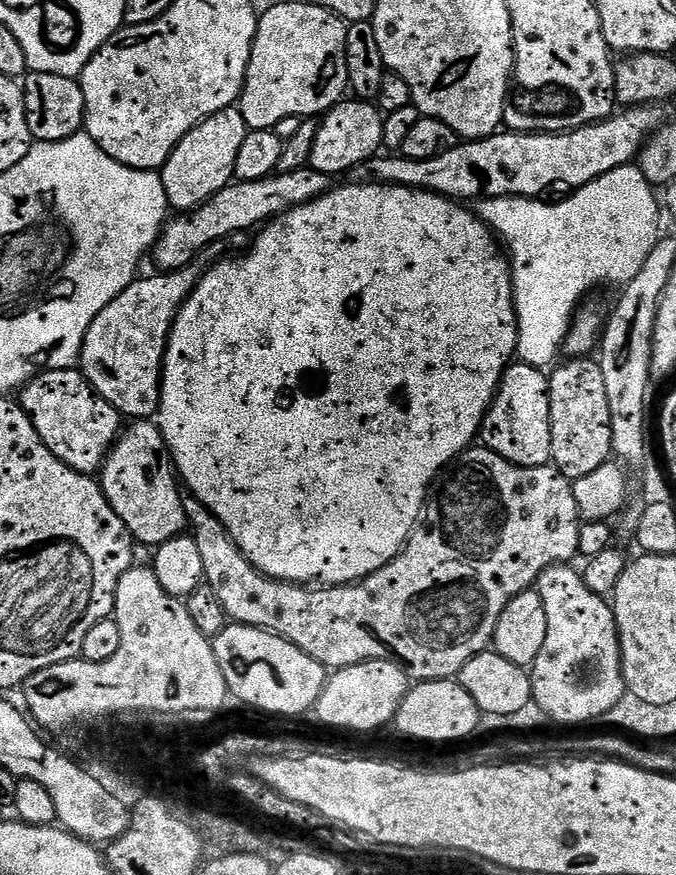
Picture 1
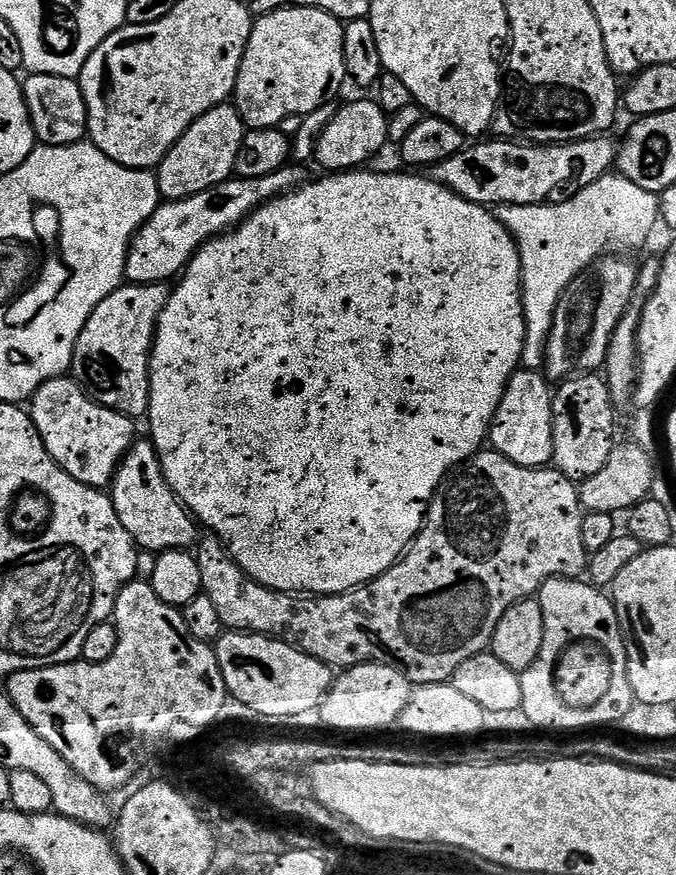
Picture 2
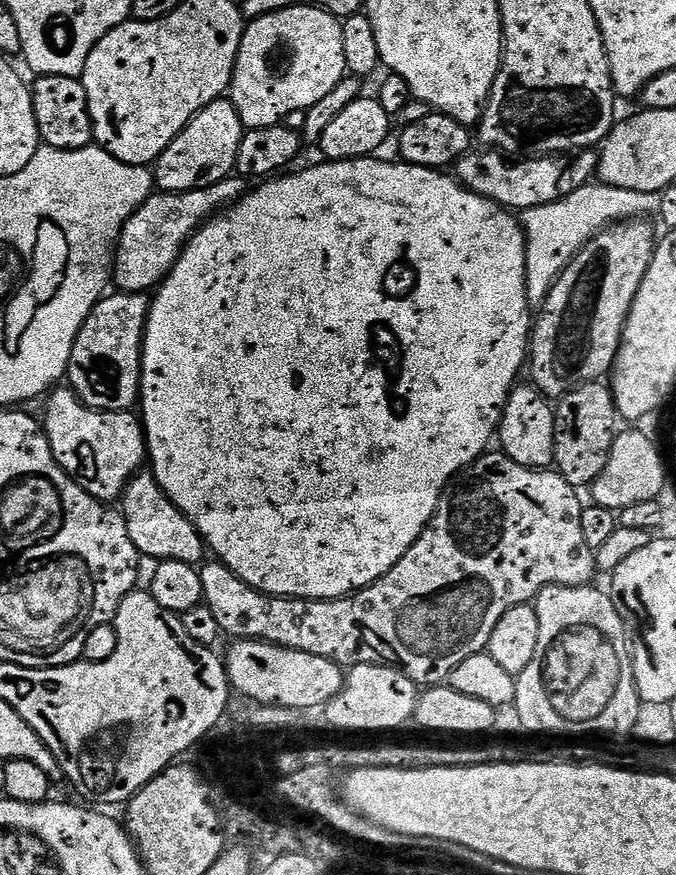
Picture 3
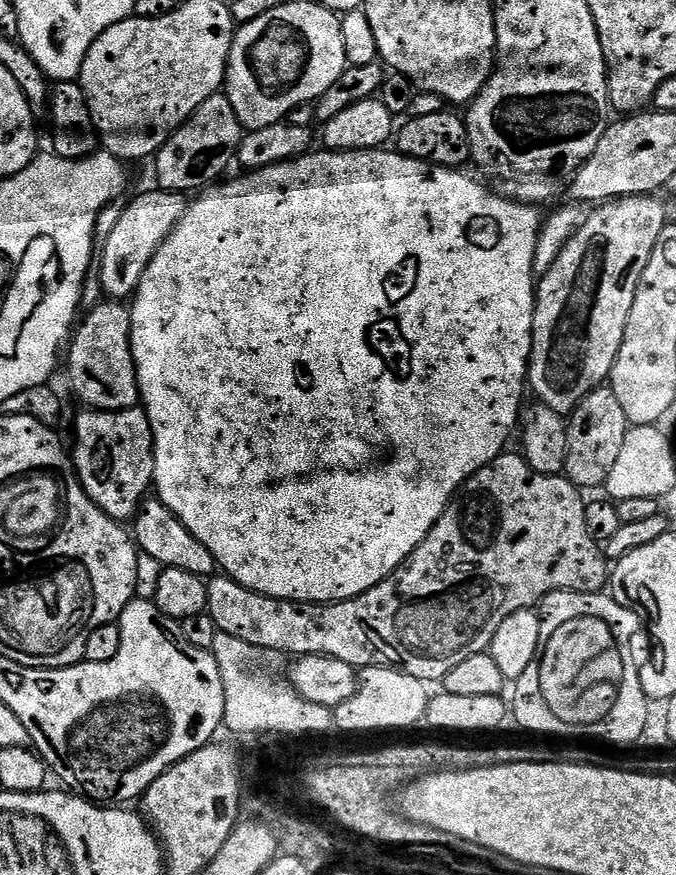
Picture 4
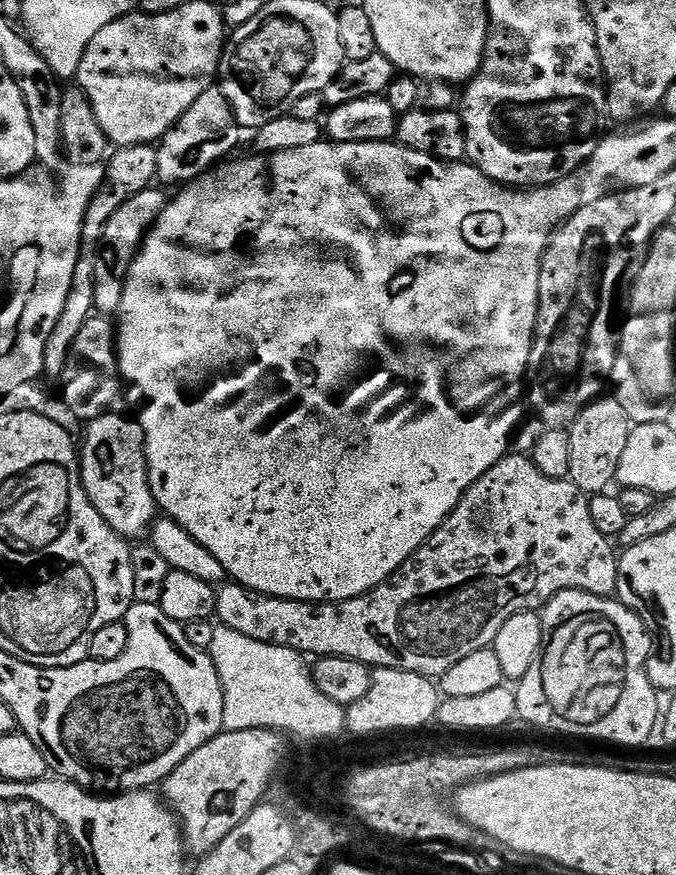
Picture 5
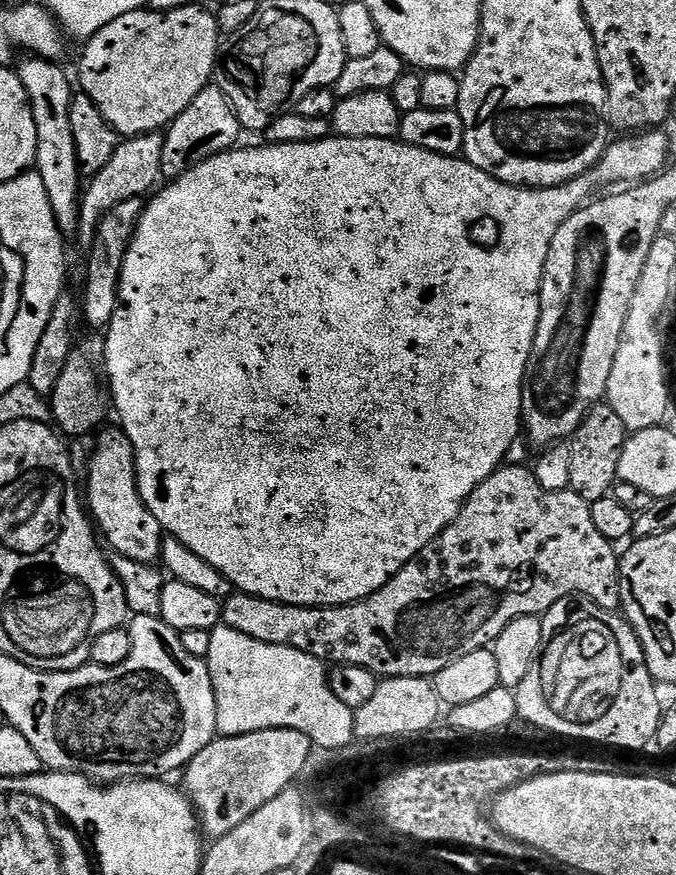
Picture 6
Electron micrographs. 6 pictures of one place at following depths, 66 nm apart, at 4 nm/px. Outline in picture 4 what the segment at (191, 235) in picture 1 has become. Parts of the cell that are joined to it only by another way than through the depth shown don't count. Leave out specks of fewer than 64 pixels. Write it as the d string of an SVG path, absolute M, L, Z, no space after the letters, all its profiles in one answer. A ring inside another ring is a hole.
M144 192L122 207L122 218L118 218L114 230L102 242L98 252L100 291L105 297L124 302L136 295L136 288L142 282L142 274L150 266L154 254L166 242L166 238L178 226L186 214L190 200L183 192Z

